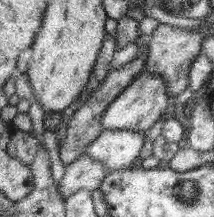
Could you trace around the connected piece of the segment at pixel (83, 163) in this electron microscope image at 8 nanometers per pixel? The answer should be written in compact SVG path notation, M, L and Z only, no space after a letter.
M82 155L65 168L65 175L58 184L59 194L66 199L79 190L93 192L101 187L107 174L105 166L101 166L89 156Z

